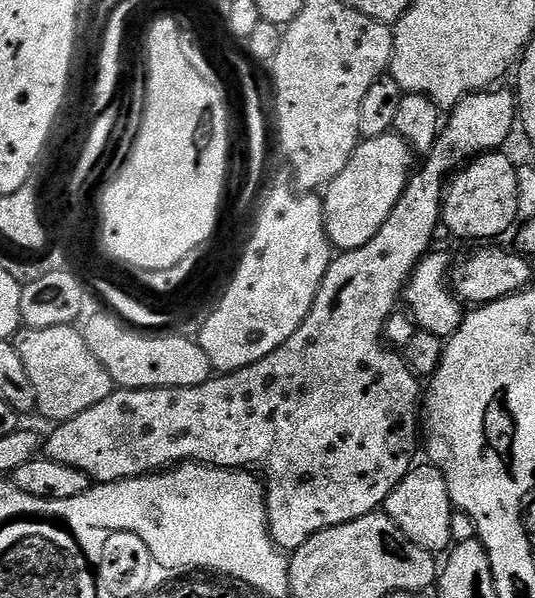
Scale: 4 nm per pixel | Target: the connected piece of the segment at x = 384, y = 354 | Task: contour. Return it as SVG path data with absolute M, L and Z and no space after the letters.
M488 89L475 91L472 95L466 95L456 107L450 108L448 117L442 124L437 141L432 145L431 150L426 152L423 168L416 170L407 180L407 187L401 193L393 213L377 229L377 233L365 245L361 245L352 251L344 251L332 258L329 269L321 281L321 289L305 317L301 321L301 329L285 341L269 357L261 357L248 367L242 367L236 371L216 374L207 379L201 385L192 387L154 387L153 389L116 389L111 392L105 401L97 401L93 409L85 409L85 413L77 413L77 417L66 419L64 423L54 428L55 432L45 439L46 458L53 461L61 461L61 465L73 465L81 469L81 473L88 475L96 484L116 483L122 479L138 479L141 475L158 473L164 469L170 469L180 463L198 463L209 467L225 467L228 469L242 469L261 476L261 482L265 488L267 500L267 530L271 533L271 539L279 550L284 553L293 553L309 537L321 533L330 527L345 525L349 521L357 521L357 517L372 515L386 504L389 493L397 489L397 485L411 471L415 459L415 446L418 448L421 443L421 387L420 380L407 367L407 360L403 358L398 350L392 349L385 342L383 330L385 321L396 309L398 301L405 291L405 284L411 280L415 266L423 260L432 250L431 242L435 234L441 231L441 220L443 217L443 196L446 192L448 182L456 171L460 170L468 161L478 159L480 155L490 155L498 152L499 147L511 135L511 130L517 127L517 95L514 90L499 91L500 89Z

